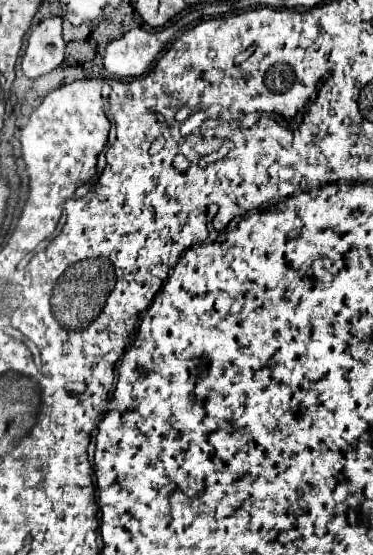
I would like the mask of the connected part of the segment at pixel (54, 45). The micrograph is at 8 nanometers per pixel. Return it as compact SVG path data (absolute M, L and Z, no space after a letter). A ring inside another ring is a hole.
M51 17L41 21L31 31L27 39L27 49L21 61L23 73L29 79L37 79L61 67L65 57L65 41L63 41L61 29L63 29L63 19Z

